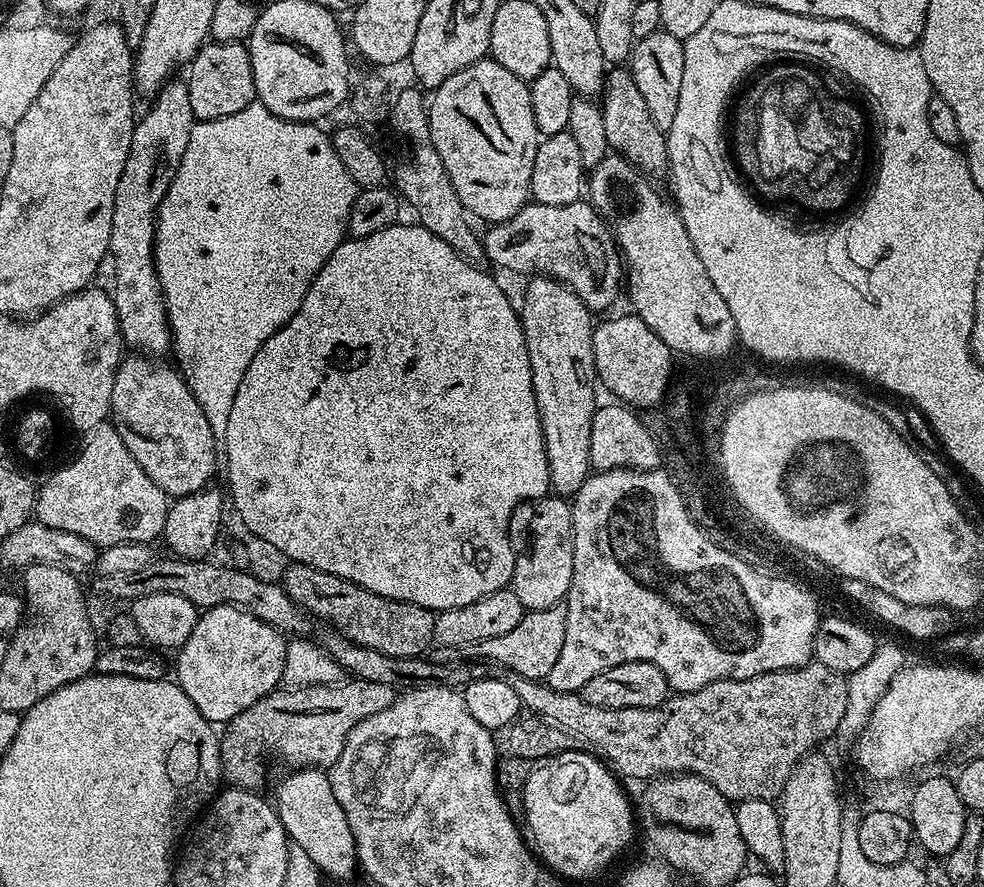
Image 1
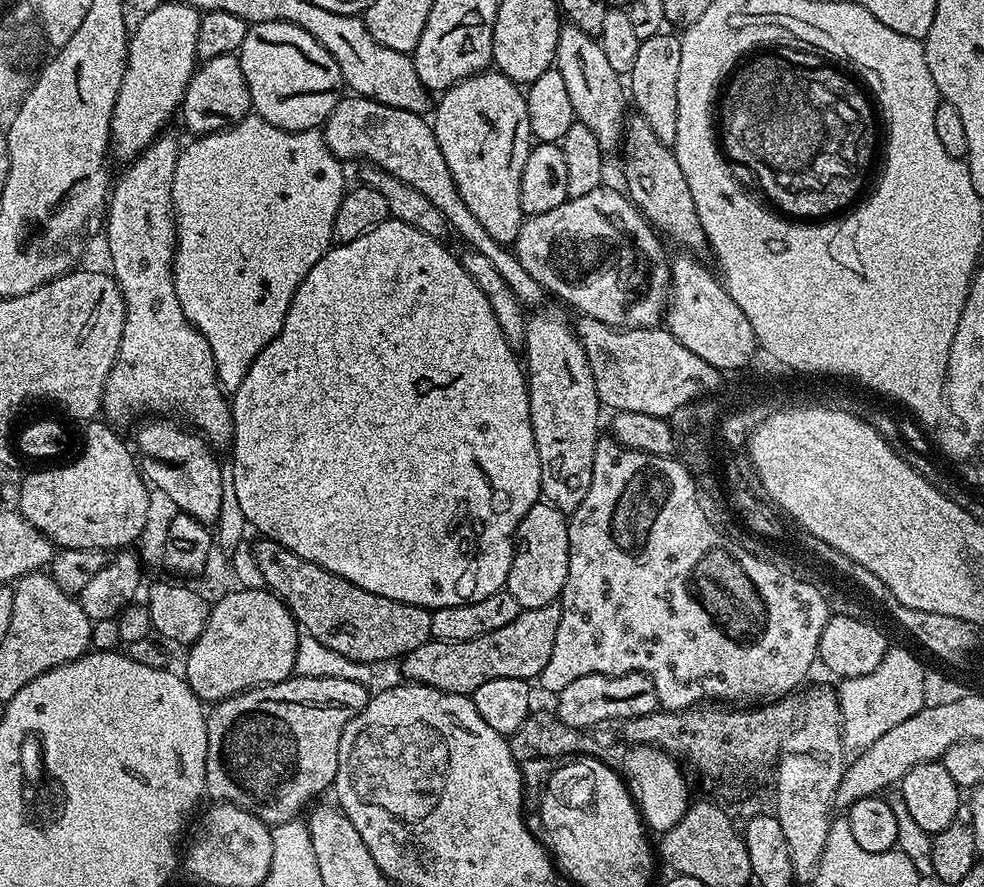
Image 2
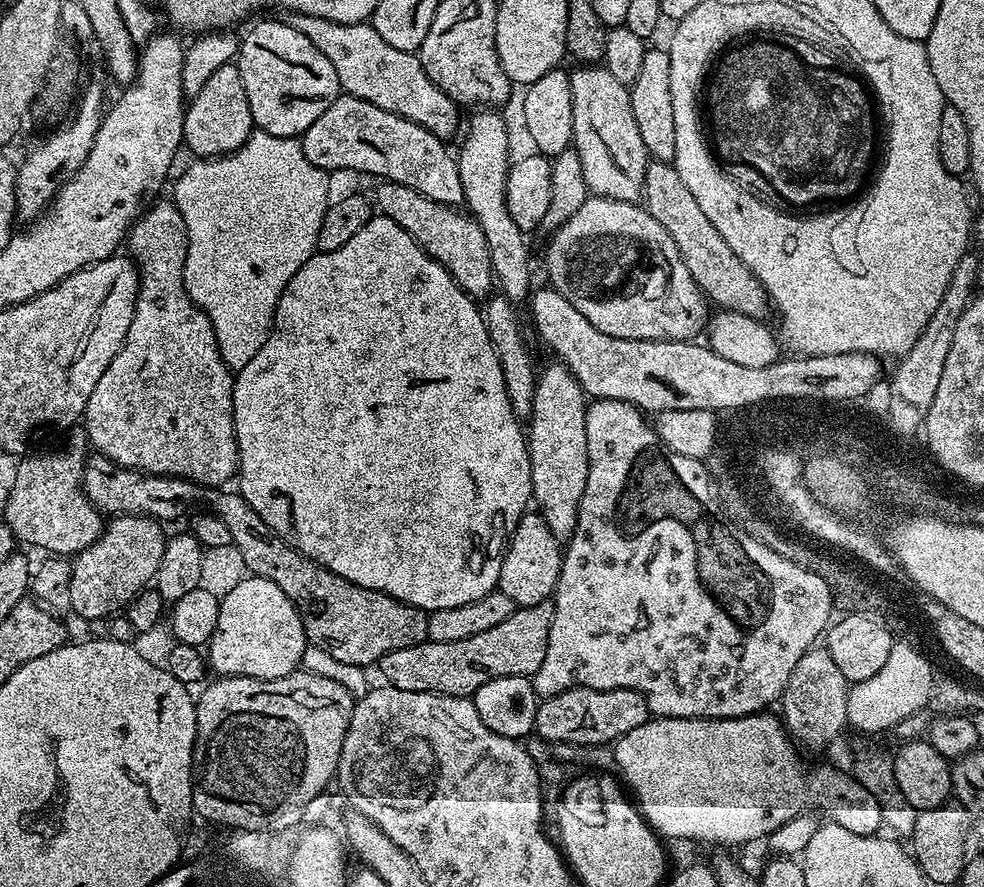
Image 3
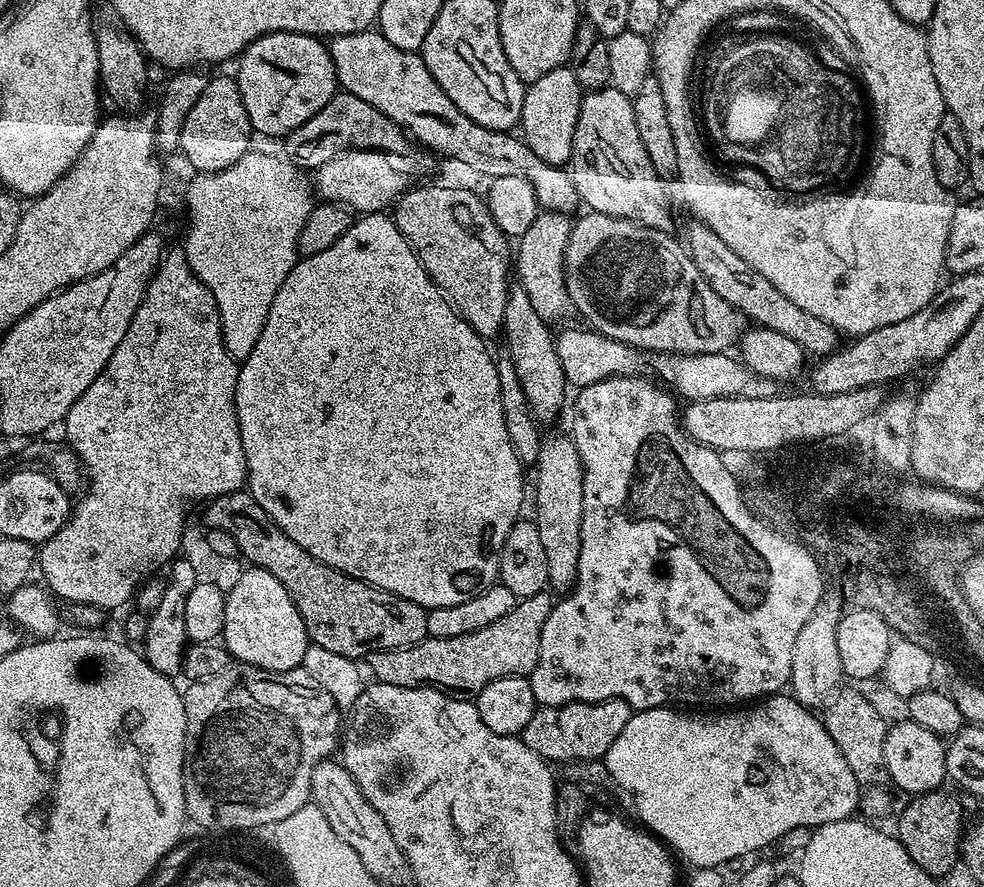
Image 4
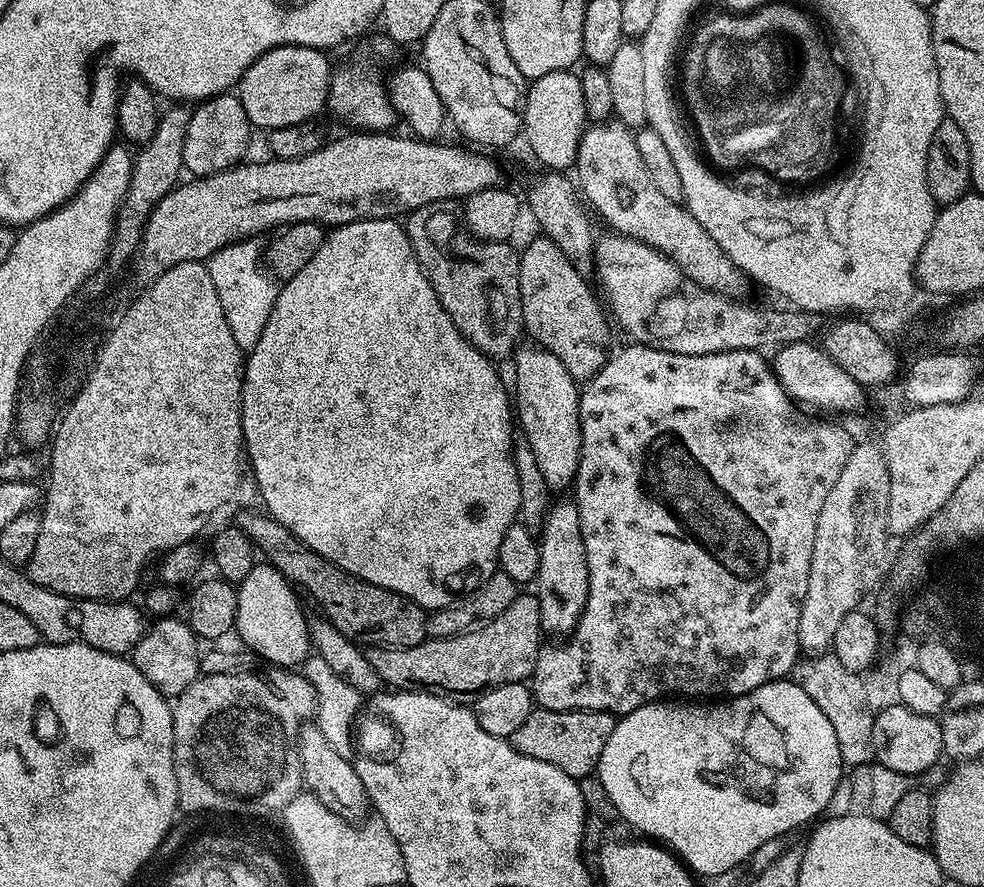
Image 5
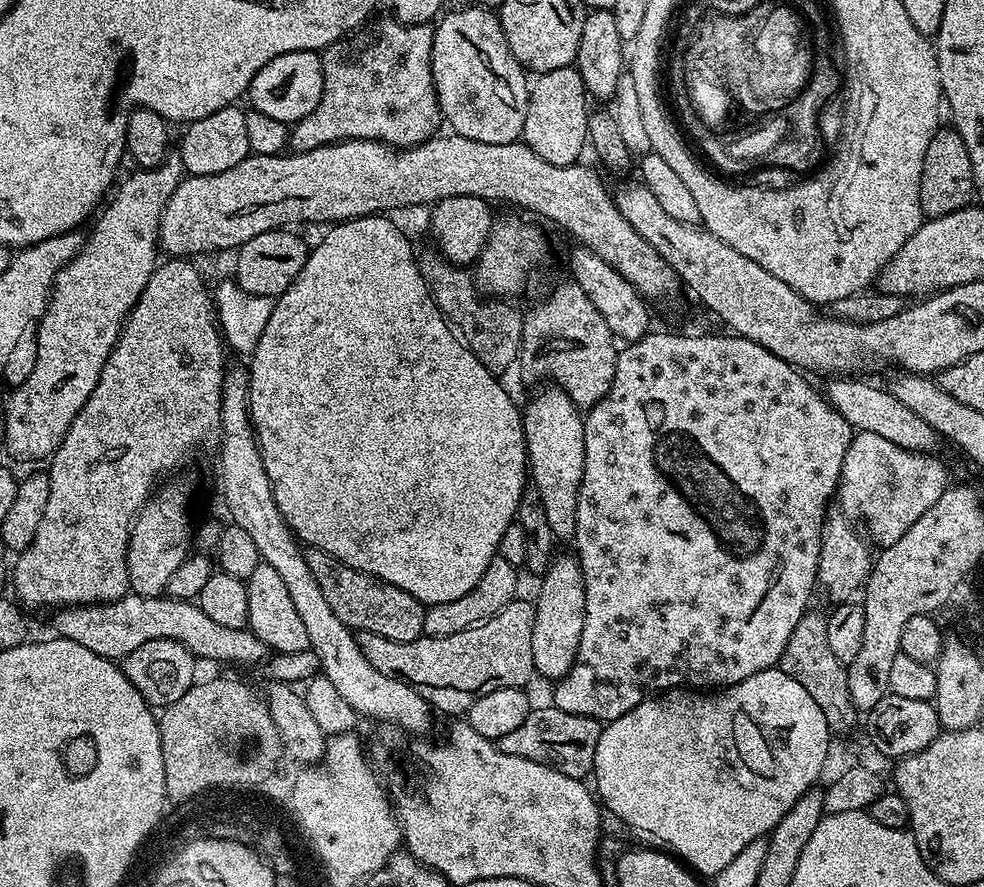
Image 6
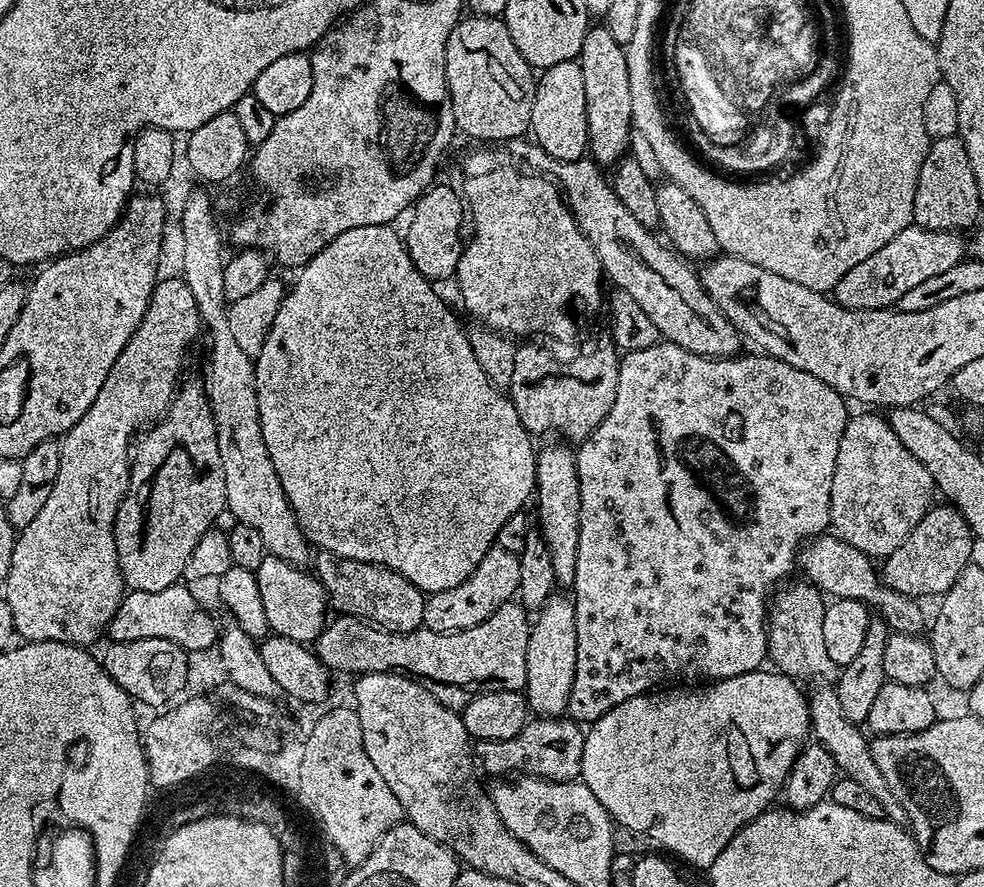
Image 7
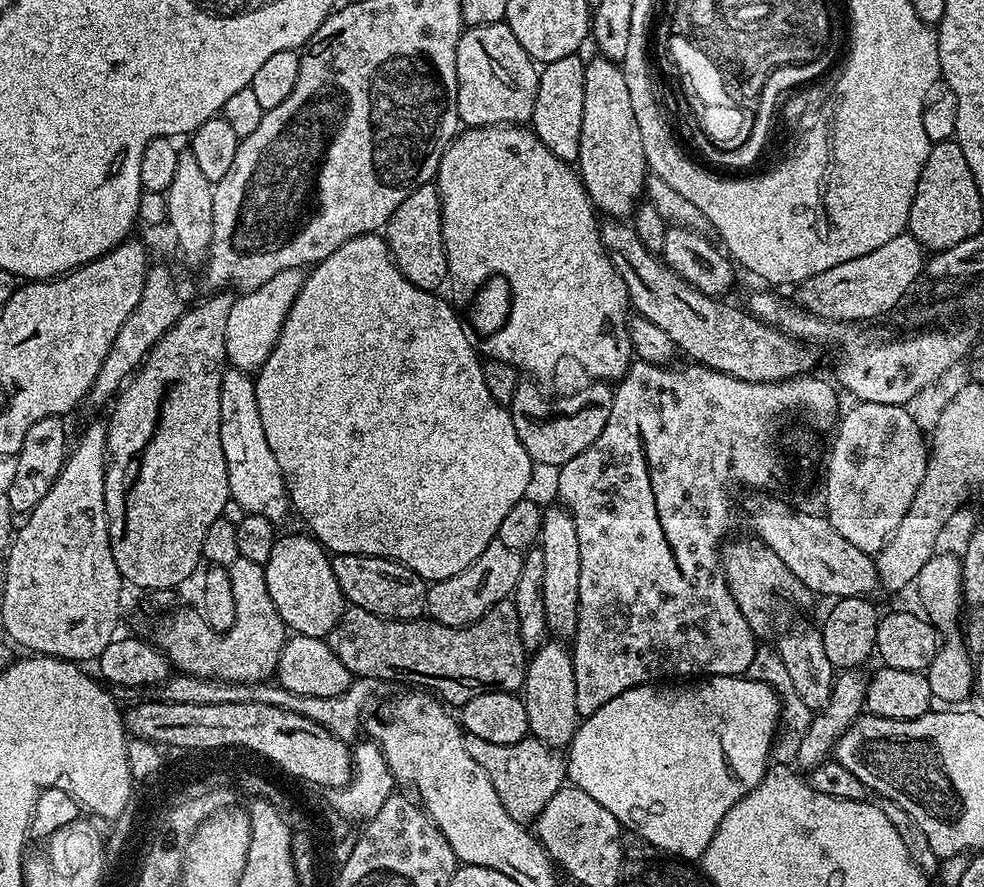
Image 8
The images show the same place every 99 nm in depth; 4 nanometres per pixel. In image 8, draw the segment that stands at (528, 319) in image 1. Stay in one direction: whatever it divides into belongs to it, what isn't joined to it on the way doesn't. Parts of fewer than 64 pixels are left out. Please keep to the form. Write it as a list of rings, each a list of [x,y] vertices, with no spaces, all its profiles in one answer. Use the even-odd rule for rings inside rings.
[[[545,642],[537,652],[531,653],[524,670],[522,699],[529,719],[528,730],[535,739],[557,750],[567,749],[581,721],[574,690],[572,653],[560,642]]]

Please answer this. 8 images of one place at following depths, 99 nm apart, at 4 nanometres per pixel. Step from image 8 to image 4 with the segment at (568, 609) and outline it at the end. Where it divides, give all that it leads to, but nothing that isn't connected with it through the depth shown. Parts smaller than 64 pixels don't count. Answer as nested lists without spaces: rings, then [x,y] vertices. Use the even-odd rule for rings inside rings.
[[[519,282],[513,283],[506,298],[502,341],[508,347],[505,348],[506,355],[518,370],[522,390],[526,390],[526,402],[540,422],[552,420],[559,414],[560,407],[564,404],[564,388],[566,389],[562,362],[558,362],[556,336],[548,328],[551,328],[549,323],[540,317],[538,310],[534,310],[530,294],[526,294]]]

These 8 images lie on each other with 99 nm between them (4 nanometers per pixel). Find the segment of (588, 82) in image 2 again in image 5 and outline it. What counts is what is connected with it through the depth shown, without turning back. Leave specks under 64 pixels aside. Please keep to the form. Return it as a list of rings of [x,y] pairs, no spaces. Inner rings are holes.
[[[615,118],[585,127],[576,155],[575,172],[583,199],[590,208],[592,203],[591,211],[596,211],[612,227],[609,229],[613,233],[629,236],[666,254],[691,280],[698,282],[698,286],[711,292],[740,298],[750,287],[748,277],[730,262],[722,246],[706,234],[702,222],[698,222],[683,203],[670,202],[670,198],[665,198],[658,186],[650,182],[642,154],[638,154],[633,129]]]

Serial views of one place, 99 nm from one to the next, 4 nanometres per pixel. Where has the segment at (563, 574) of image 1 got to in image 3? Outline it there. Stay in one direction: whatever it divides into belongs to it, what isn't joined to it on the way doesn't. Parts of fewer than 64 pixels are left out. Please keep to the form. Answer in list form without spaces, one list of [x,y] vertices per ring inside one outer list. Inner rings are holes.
[[[536,510],[525,512],[508,537],[508,546],[502,558],[498,591],[506,594],[506,598],[510,598],[510,602],[514,602],[517,608],[538,606],[538,602],[552,600],[560,577],[561,559],[561,541],[556,540],[554,534],[550,534],[546,518],[542,518]]]

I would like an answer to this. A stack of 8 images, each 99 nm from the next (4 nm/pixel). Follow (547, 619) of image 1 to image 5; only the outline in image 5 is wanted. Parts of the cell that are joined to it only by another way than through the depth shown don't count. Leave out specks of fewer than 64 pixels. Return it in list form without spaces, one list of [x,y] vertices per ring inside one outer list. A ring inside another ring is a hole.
[[[517,594],[514,602],[498,614],[490,623],[482,628],[476,628],[473,632],[467,632],[454,638],[442,638],[441,640],[423,640],[418,646],[409,648],[385,648],[372,646],[367,649],[366,655],[370,666],[379,674],[381,681],[392,690],[423,690],[431,696],[441,696],[449,702],[463,701],[463,696],[477,698],[487,689],[496,688],[502,684],[527,681],[532,675],[536,659],[542,647],[542,629],[540,626],[540,607],[538,598],[534,594]]]

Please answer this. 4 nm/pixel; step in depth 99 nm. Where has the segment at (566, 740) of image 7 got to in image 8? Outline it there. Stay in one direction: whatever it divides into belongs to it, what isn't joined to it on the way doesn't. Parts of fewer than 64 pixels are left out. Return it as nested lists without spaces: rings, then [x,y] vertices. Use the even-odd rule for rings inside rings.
[[[469,735],[467,742],[474,762],[490,774],[490,782],[494,782],[494,790],[498,790],[498,798],[502,800],[502,806],[506,806],[506,814],[519,824],[531,825],[542,814],[546,802],[550,802],[556,791],[565,787],[565,757],[541,740],[525,738],[512,745],[496,745]]]

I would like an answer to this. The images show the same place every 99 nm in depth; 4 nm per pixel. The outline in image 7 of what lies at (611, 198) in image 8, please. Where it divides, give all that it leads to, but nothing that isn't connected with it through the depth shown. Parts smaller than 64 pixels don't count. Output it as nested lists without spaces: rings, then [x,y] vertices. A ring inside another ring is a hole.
[[[606,26],[589,27],[578,57],[586,81],[586,126],[588,152],[601,166],[612,166],[625,159],[632,143],[634,125],[630,102],[630,70],[625,45],[614,42]]]

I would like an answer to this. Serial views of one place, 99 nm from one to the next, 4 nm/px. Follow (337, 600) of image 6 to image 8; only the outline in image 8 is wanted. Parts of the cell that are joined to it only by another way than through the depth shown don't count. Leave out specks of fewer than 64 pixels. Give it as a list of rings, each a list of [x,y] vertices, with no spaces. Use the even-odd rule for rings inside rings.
[[[366,554],[333,555],[332,569],[345,601],[353,608],[378,614],[385,620],[418,620],[425,615],[429,581],[423,580],[414,574],[414,570],[402,566],[397,560]]]

